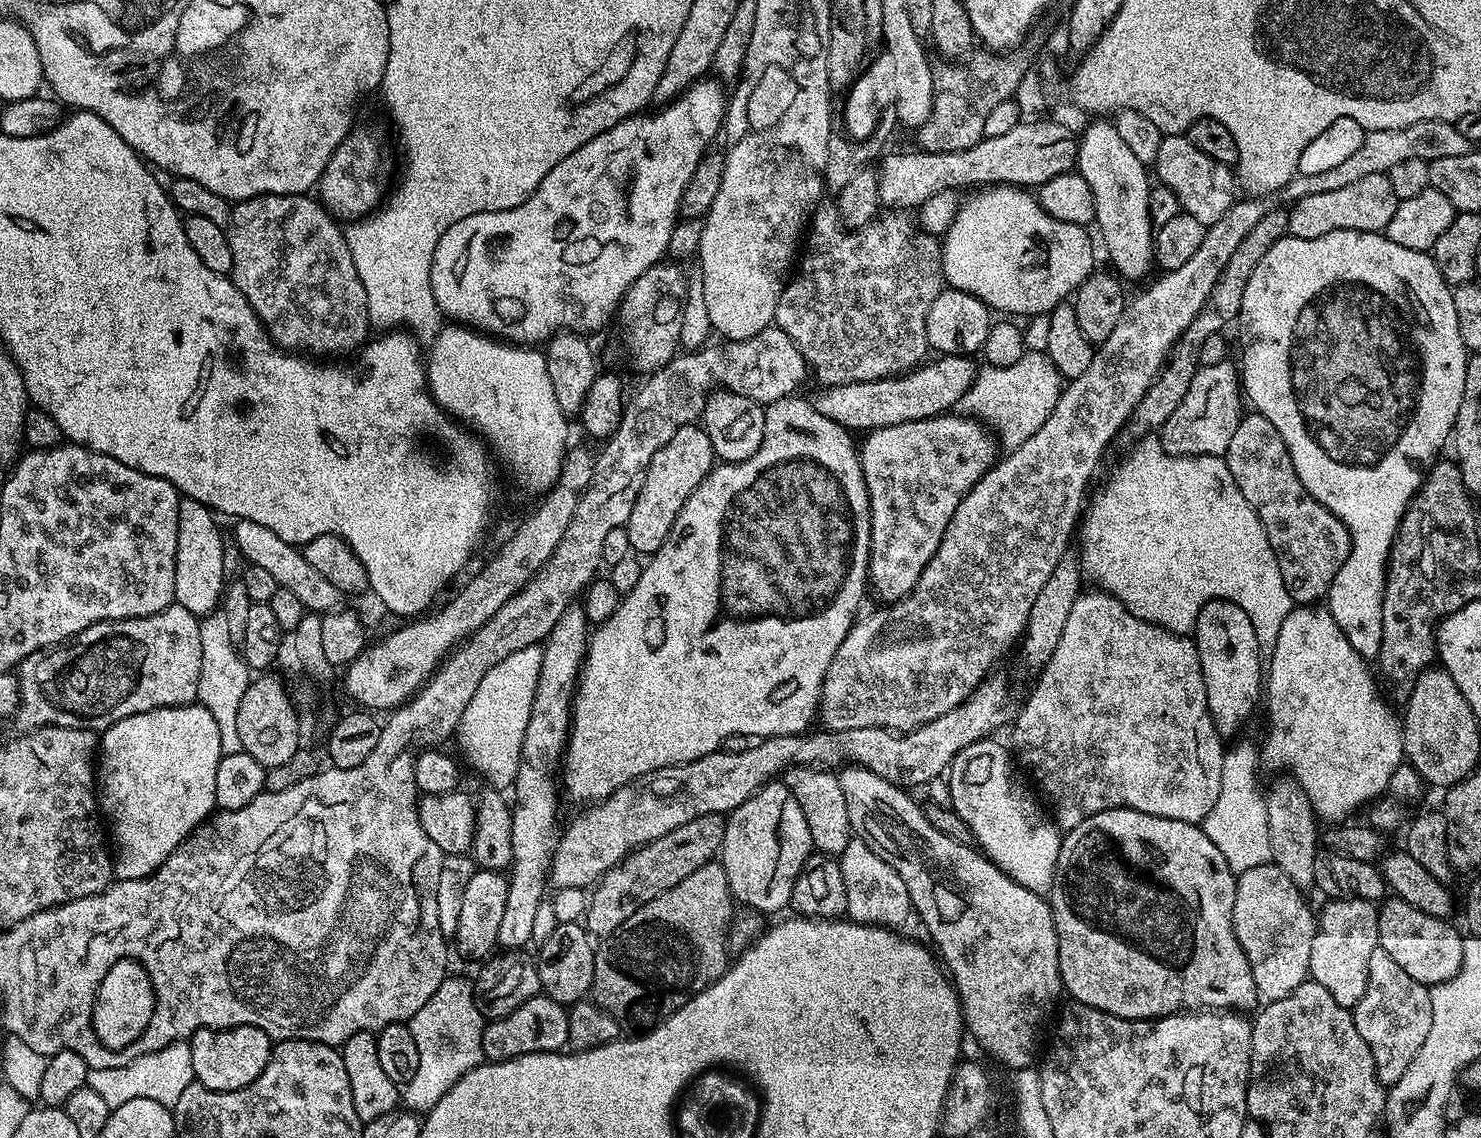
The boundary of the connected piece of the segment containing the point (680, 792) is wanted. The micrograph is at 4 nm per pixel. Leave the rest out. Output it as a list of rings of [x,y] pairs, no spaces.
[[[989,674],[979,686],[970,694],[970,698],[966,698],[966,702],[962,702],[958,706],[954,706],[954,710],[950,710],[946,714],[942,714],[942,718],[934,718],[934,722],[926,722],[922,726],[918,726],[912,732],[891,732],[889,728],[871,728],[870,726],[862,726],[854,730],[842,730],[841,732],[833,732],[831,730],[817,730],[809,731],[807,734],[799,736],[769,736],[767,738],[757,739],[749,748],[744,748],[741,752],[727,752],[721,750],[718,752],[711,752],[702,758],[698,758],[689,764],[675,764],[673,768],[659,768],[653,772],[647,772],[644,776],[639,776],[637,780],[632,780],[626,786],[619,788],[614,794],[610,794],[605,800],[599,801],[591,806],[585,807],[584,812],[572,825],[567,829],[563,829],[562,835],[556,845],[555,852],[552,853],[552,862],[550,865],[550,880],[556,888],[565,888],[566,886],[574,886],[575,888],[587,889],[589,886],[595,885],[600,877],[605,876],[611,868],[615,868],[629,852],[635,852],[641,844],[648,844],[651,840],[662,838],[662,834],[670,834],[670,830],[674,830],[678,826],[686,826],[686,822],[694,822],[694,818],[705,816],[706,814],[727,814],[734,811],[738,806],[742,806],[742,802],[746,802],[746,798],[750,798],[755,792],[762,787],[763,784],[771,784],[781,774],[788,771],[790,768],[799,768],[801,766],[819,766],[825,770],[835,769],[837,766],[844,766],[847,764],[857,764],[866,770],[874,770],[874,774],[878,774],[878,778],[886,778],[886,782],[897,784],[900,788],[905,790],[913,790],[912,788],[923,789],[931,780],[944,776],[947,773],[949,764],[952,759],[959,754],[966,746],[970,746],[974,742],[985,739],[995,728],[1000,728],[1004,723],[1007,725],[1010,720],[1010,712],[1008,716],[1008,680],[1004,676],[996,676],[997,674]]]

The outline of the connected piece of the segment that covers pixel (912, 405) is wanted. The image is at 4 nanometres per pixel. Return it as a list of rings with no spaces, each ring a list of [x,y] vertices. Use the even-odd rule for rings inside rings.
[[[940,354],[932,359],[903,374],[883,376],[881,380],[817,387],[817,392],[810,396],[810,402],[814,410],[818,410],[818,414],[838,422],[838,426],[848,429],[853,434],[867,434],[876,428],[943,416],[951,413],[962,394],[970,390],[978,371],[978,364],[972,361],[975,359],[971,355]]]

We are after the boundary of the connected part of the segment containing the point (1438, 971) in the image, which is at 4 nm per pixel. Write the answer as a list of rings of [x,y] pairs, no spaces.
[[[1388,898],[1379,905],[1378,938],[1380,948],[1414,978],[1414,982],[1426,985],[1441,984],[1458,974],[1462,966],[1465,937],[1460,936],[1461,929],[1455,928],[1448,920],[1439,920],[1405,900]]]

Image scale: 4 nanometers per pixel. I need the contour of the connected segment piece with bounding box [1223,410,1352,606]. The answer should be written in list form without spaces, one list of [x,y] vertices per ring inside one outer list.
[[[1255,410],[1249,413],[1249,416],[1248,413],[1241,415],[1238,430],[1234,430],[1234,438],[1230,438],[1230,446],[1224,452],[1224,461],[1230,474],[1234,474],[1234,482],[1238,482],[1238,490],[1242,490],[1242,498],[1250,502],[1266,530],[1266,538],[1270,538],[1270,546],[1278,558],[1278,570],[1282,570],[1282,582],[1286,582],[1290,598],[1300,606],[1315,605],[1327,597],[1334,574],[1342,570],[1342,562],[1346,562],[1352,549],[1352,535],[1334,513],[1326,510],[1326,506],[1322,506],[1322,502],[1315,500],[1306,486],[1302,486],[1294,470],[1294,462],[1286,450],[1286,442],[1282,442],[1270,418]]]

